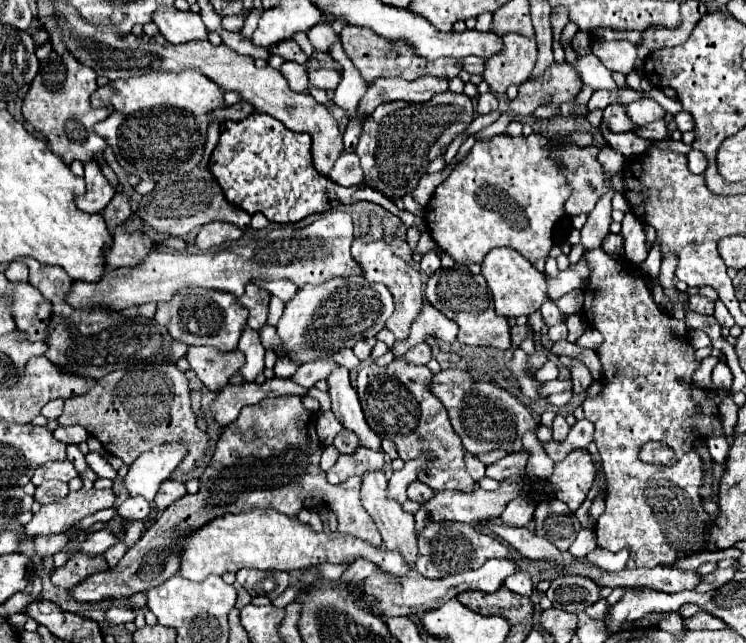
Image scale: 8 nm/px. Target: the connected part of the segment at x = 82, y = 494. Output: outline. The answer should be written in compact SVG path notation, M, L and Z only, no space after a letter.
M78 490L70 492L66 498L46 504L34 514L32 522L24 526L24 536L40 536L40 534L58 534L66 532L82 518L114 506L114 492L112 490Z

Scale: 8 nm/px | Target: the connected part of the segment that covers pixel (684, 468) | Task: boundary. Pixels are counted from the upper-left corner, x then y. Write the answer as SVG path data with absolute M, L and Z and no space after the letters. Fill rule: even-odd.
M602 248L598 250L588 250L584 254L584 258L588 260L588 266L590 266L590 280L588 280L584 288L584 303L583 308L584 316L588 318L588 322L598 330L602 332L604 336L604 344L596 350L598 356L600 356L600 362L604 366L604 388L602 388L602 394L598 394L596 398L586 398L586 402L582 404L584 408L584 414L586 414L586 420L590 420L594 424L594 444L602 456L602 470L608 478L608 488L606 488L606 510L604 514L598 518L596 522L596 538L598 538L598 546L600 548L606 548L610 552L618 552L618 550L628 550L630 552L630 558L628 558L628 564L626 568L640 568L640 566L646 566L646 568L654 568L658 564L674 564L678 560L684 560L688 556L694 556L694 554L700 554L706 550L706 534L708 534L708 526L710 526L710 514L704 510L702 506L702 496L700 496L700 486L702 486L702 480L704 480L704 470L702 470L702 460L700 456L696 454L694 450L694 440L696 438L706 438L706 436L712 436L712 434L722 434L722 424L720 424L720 414L718 414L718 406L710 400L708 392L698 388L694 382L692 382L692 374L694 370L698 368L700 362L696 362L694 358L694 348L690 346L690 340L688 340L688 328L682 320L676 320L672 314L666 314L662 312L648 286L646 286L646 280L644 280L644 274L640 268L634 268L632 264L626 264L626 262L618 262L614 258L610 258ZM680 378L686 380L686 384L680 384ZM648 440L658 440L658 442L664 442L668 444L670 448L674 448L676 456L678 456L678 464L674 464L674 468L654 468L652 464L642 464L638 460L638 452L640 452L640 446Z

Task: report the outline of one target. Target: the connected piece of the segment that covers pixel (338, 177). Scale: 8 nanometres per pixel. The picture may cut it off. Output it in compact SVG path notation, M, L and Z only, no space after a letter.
M342 152L342 156L336 160L328 178L340 186L362 184L364 178L362 178L362 168L360 168L360 158L356 154Z

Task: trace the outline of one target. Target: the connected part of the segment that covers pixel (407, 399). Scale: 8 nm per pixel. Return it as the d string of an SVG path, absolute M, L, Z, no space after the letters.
M396 358L390 366L380 368L376 364L364 366L358 372L356 390L370 428L380 438L390 438L398 444L398 454L404 462L418 456L428 456L428 466L418 472L418 480L432 490L460 490L474 492L476 482L470 478L464 466L464 448L460 438L450 426L444 404L430 392L432 372L428 366L416 366L404 358Z

